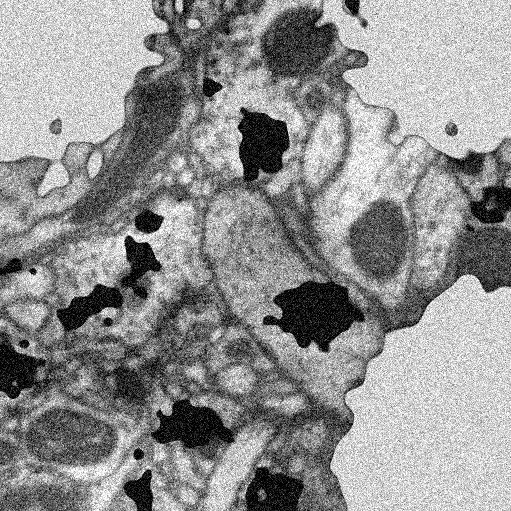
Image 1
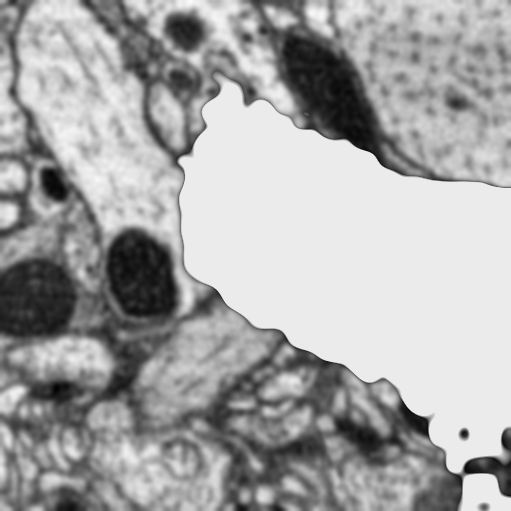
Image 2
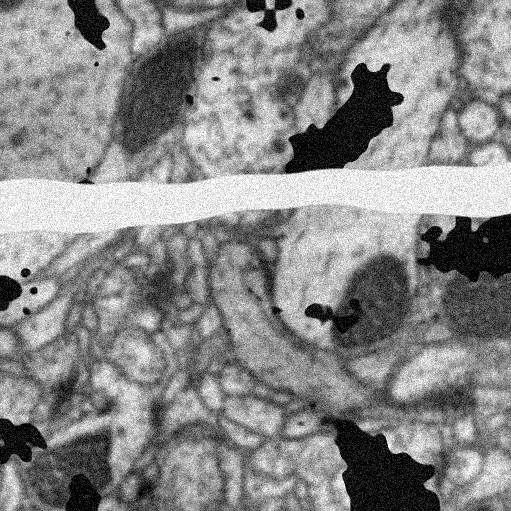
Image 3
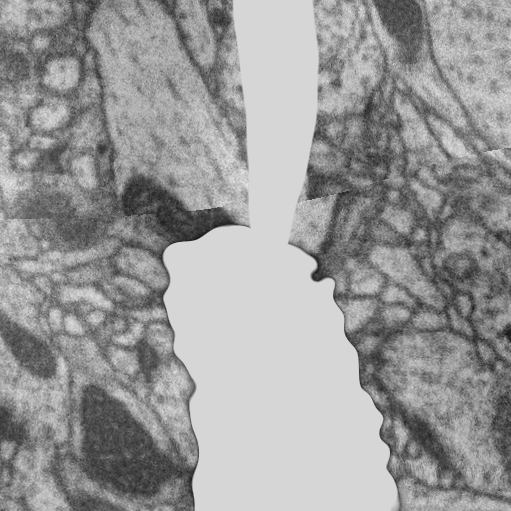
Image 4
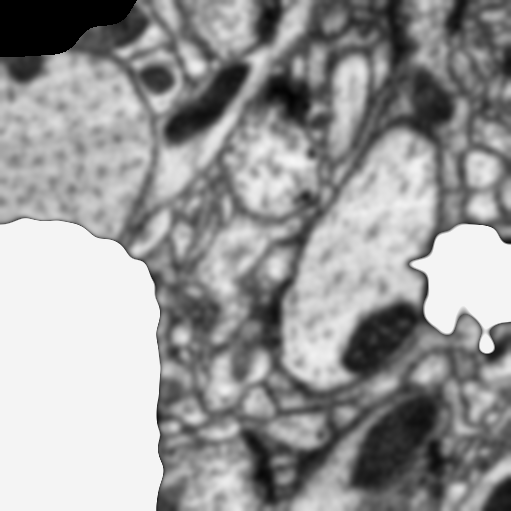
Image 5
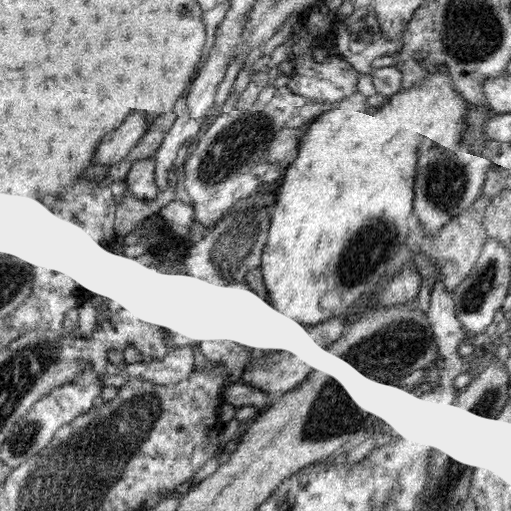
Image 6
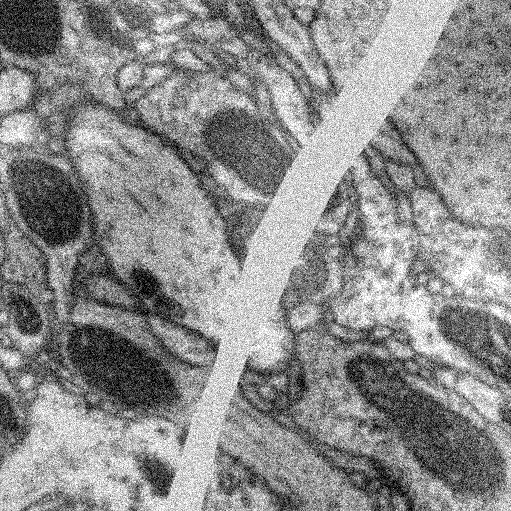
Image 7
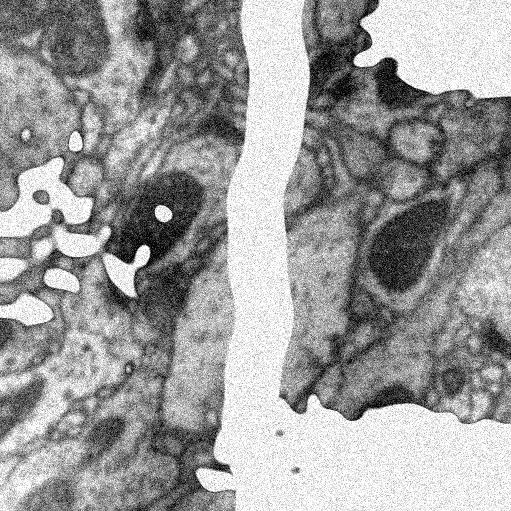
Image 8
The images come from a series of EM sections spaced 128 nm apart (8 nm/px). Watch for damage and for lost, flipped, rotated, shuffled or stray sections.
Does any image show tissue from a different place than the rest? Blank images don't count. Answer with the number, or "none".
none

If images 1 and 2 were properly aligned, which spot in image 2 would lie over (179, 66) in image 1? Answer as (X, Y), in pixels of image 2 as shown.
(306, 45)

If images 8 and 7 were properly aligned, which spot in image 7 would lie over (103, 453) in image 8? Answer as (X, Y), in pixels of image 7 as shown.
(374, 389)

